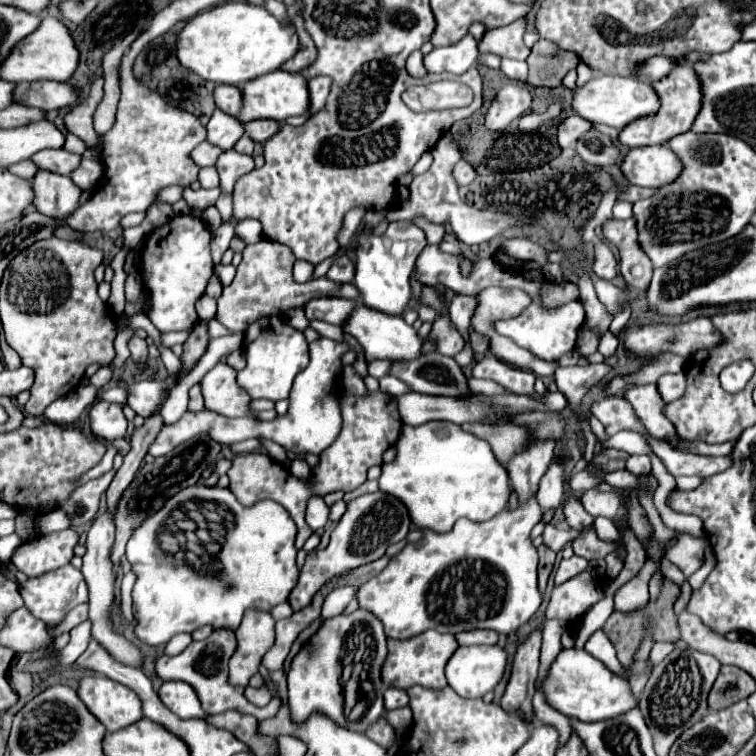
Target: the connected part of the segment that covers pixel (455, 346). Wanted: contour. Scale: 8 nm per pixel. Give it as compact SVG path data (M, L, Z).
M438 315L434 319L434 325L432 325L428 339L436 345L434 351L440 353L440 355L454 357L458 351L464 349L464 339L462 339L458 327L446 315Z

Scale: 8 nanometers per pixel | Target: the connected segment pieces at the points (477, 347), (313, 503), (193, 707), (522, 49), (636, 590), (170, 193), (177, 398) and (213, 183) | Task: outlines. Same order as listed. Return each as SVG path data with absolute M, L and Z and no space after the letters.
M470 329L470 339L472 339L472 347L478 355L484 355L488 351L488 339L486 337L482 337Z
M312 495L308 501L308 511L306 511L306 521L312 527L312 531L318 531L326 525L328 521L328 505L322 501L322 497Z
M164 681L164 685L158 691L162 703L166 703L166 707L170 711L174 711L178 717L182 719L206 719L206 713L202 711L200 703L198 703L198 695L194 691L194 687L190 687L188 683L182 681Z
M518 19L506 27L488 29L484 39L480 41L480 51L526 61L530 55L530 47L526 47L522 41L524 23L526 23L526 19Z
M646 559L644 567L626 585L622 585L614 595L614 607L620 611L634 611L648 601L648 583L656 571L660 571L661 562Z
M166 187L166 191L162 191L162 195L158 197L158 201L176 203L176 201L182 199L182 191L184 191L184 187Z
M190 371L190 375L186 375L182 379L182 383L178 387L172 387L166 403L162 405L162 419L164 419L164 425L172 425L176 423L184 413L186 413L186 405L188 405L188 389L198 383L202 377L198 377L196 373Z
M204 167L204 169L200 169L198 181L202 183L204 189L218 187L218 171L216 171L216 167Z

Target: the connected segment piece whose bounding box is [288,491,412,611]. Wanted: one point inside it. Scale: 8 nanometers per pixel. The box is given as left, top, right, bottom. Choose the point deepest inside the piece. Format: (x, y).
(372, 522)

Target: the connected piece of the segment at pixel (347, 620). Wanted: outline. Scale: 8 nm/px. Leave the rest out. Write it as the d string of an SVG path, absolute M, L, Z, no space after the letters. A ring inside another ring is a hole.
M356 609L350 615L336 615L330 619L324 619L320 629L312 635L310 641L304 643L304 647L300 647L300 651L290 659L290 669L288 669L288 705L292 711L292 717L296 721L304 721L310 713L320 711L324 715L328 715L332 721L336 721L340 727L364 733L366 727L370 723L374 723L374 719L378 719L378 715L384 711L384 701L382 701L382 693L384 693L384 683L382 683L382 663L386 657L386 635L384 635L384 627L382 623L364 609ZM348 635L360 635L360 641L364 641L364 649L370 651L368 653L368 683L370 683L370 691L364 695L366 699L366 711L358 721L350 721L346 717L344 711L344 689L342 689L342 665L340 665L340 655L344 639Z

